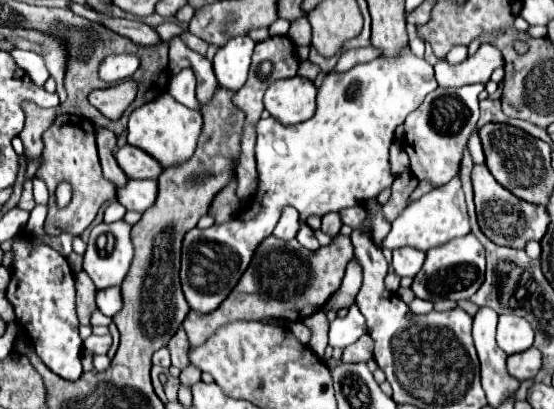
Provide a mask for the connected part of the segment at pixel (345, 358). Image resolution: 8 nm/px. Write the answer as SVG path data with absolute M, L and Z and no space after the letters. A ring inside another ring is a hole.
M362 335L356 343L348 345L342 353L342 363L364 363L372 359L372 337Z

